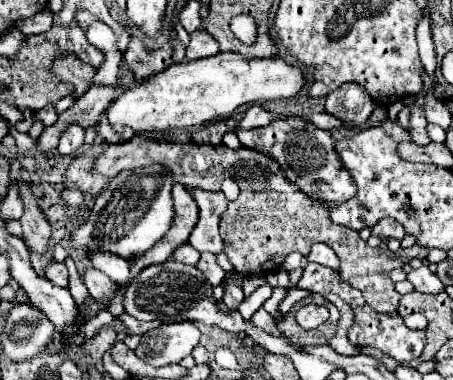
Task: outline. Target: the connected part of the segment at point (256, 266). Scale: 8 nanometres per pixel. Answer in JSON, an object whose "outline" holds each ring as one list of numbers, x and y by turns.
{"outline":[[136,134,130,142,120,146,108,146,94,162,94,172,106,178,114,178,122,170,134,170,142,166,150,166,160,162,168,166,174,174,174,180,180,184,198,186,202,190,220,192,220,184,226,178,232,178,240,186,240,196,234,204,226,208,220,222,220,236,224,240,224,252,232,262,234,270,246,276,268,276,274,270,280,270,284,258,290,252,302,252,304,256,310,252,310,246,316,242,328,244,338,260,340,260,340,276,350,286,358,288,366,302,384,314,396,316,400,294,390,280,390,272,398,266,408,264,412,258,426,258,428,250,422,246,412,246,400,252,382,252,380,248,370,248,356,230,346,226,338,226,328,218,328,210,320,200,312,200,310,196,298,192,292,182,286,182,282,168,274,158,262,154,258,150,250,150,240,146,232,150,224,144,166,144,166,142,152,142,148,136]]}

